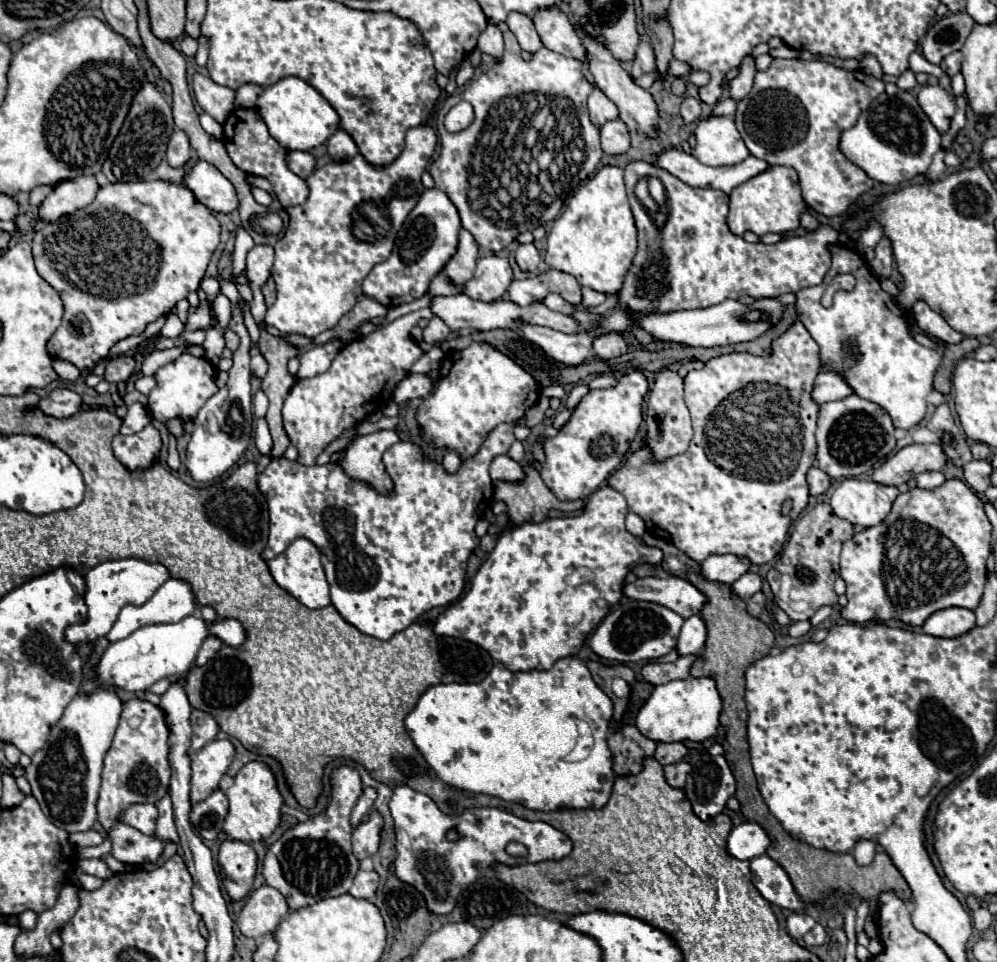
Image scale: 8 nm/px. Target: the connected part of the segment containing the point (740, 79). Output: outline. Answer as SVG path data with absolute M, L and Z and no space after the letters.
M748 54L748 56L742 60L742 64L740 64L740 72L738 72L738 76L730 82L730 96L732 96L734 100L742 100L742 98L750 92L754 74L756 74L754 56Z

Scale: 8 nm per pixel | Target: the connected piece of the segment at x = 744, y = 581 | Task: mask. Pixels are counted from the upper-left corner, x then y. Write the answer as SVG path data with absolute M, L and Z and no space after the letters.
M746 572L742 578L738 578L734 582L734 592L742 598L742 600L748 600L752 594L756 594L764 584L764 578L760 574L752 574L752 572Z

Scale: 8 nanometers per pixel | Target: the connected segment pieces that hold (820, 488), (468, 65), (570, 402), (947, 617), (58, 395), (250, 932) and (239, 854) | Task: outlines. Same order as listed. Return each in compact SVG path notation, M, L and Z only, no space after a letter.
M810 468L808 486L810 486L810 494L812 496L820 496L830 488L830 476L820 468Z
M466 56L464 60L462 60L462 64L460 64L460 70L458 70L458 74L456 74L456 84L458 84L458 88L462 88L470 78L472 78L472 74L474 74L474 68L472 68L472 62L470 62L470 58Z
M575 385L567 397L566 408L574 409L589 390L588 385Z
M946 608L934 612L922 626L930 636L938 638L958 638L976 626L976 616L966 608Z
M54 390L50 396L42 398L36 408L40 408L46 416L68 418L80 410L80 396L70 390Z
M264 884L250 892L238 914L238 928L248 938L266 936L276 930L278 922L288 914L286 898L272 886Z
M224 840L220 844L218 852L218 864L226 876L224 888L232 900L242 900L254 882L256 874L256 852L250 844L246 842L236 842L236 840Z

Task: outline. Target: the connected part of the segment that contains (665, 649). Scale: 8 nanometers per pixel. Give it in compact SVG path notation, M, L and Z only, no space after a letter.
M622 598L618 606L610 610L610 614L600 622L600 626L594 630L590 638L590 648L606 660L616 660L622 664L630 662L644 662L650 658L660 658L674 650L678 642L680 628L684 624L684 618L672 612L670 608L664 608L654 602L638 602L630 598Z

